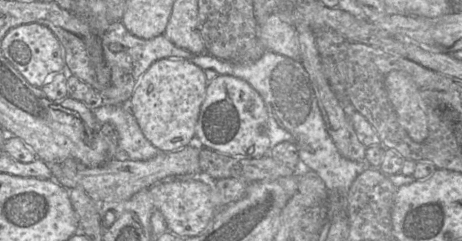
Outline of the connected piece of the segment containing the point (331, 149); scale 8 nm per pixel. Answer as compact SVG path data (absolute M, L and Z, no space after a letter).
M266 51L260 59L252 63L224 61L211 56L208 53L198 54L186 60L192 62L204 71L214 70L218 75L230 75L240 78L249 83L261 95L268 113L267 134L270 139L271 147L278 143L288 141L298 148L301 165L305 169L316 172L326 185L328 190L327 220L331 222L333 217L342 211L342 199L345 198L354 179L371 166L368 165L366 160L353 161L340 154L326 130L313 85L302 63L293 58L276 54L271 51Z

